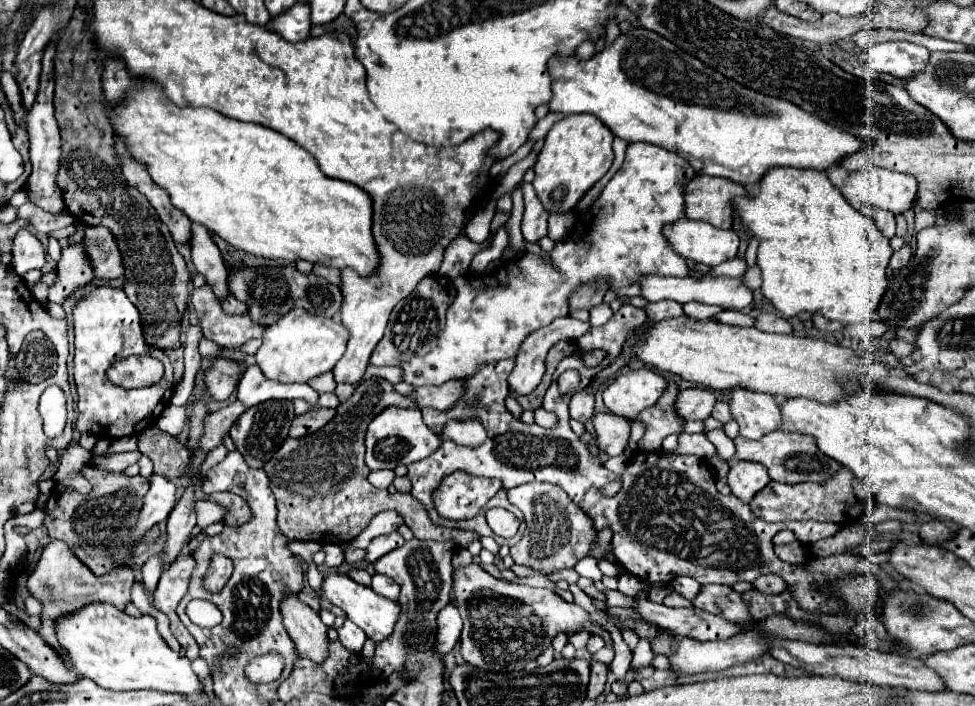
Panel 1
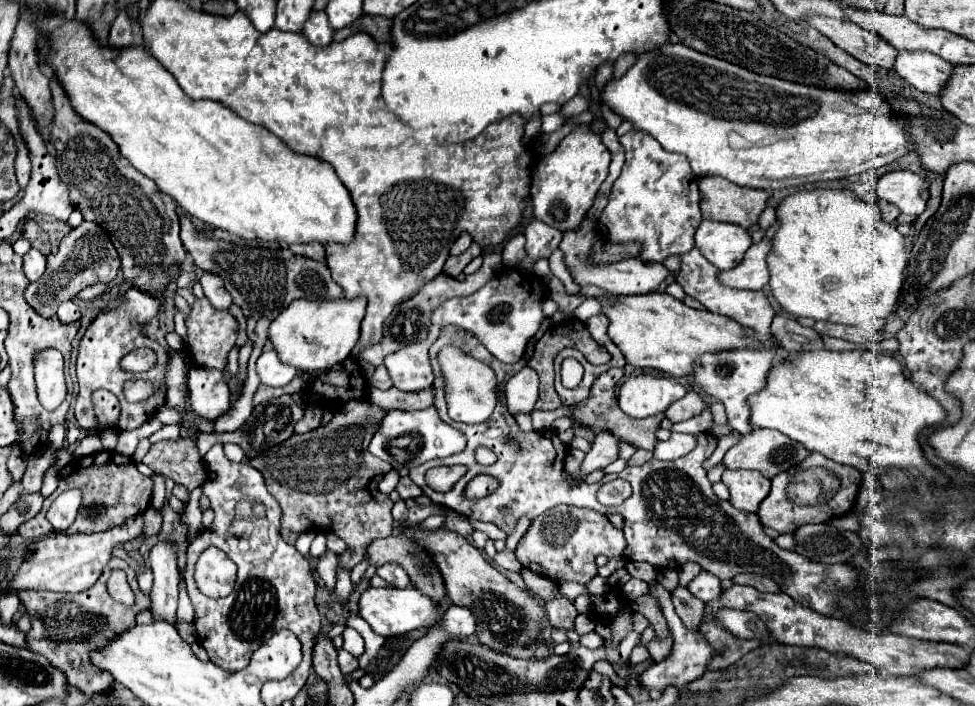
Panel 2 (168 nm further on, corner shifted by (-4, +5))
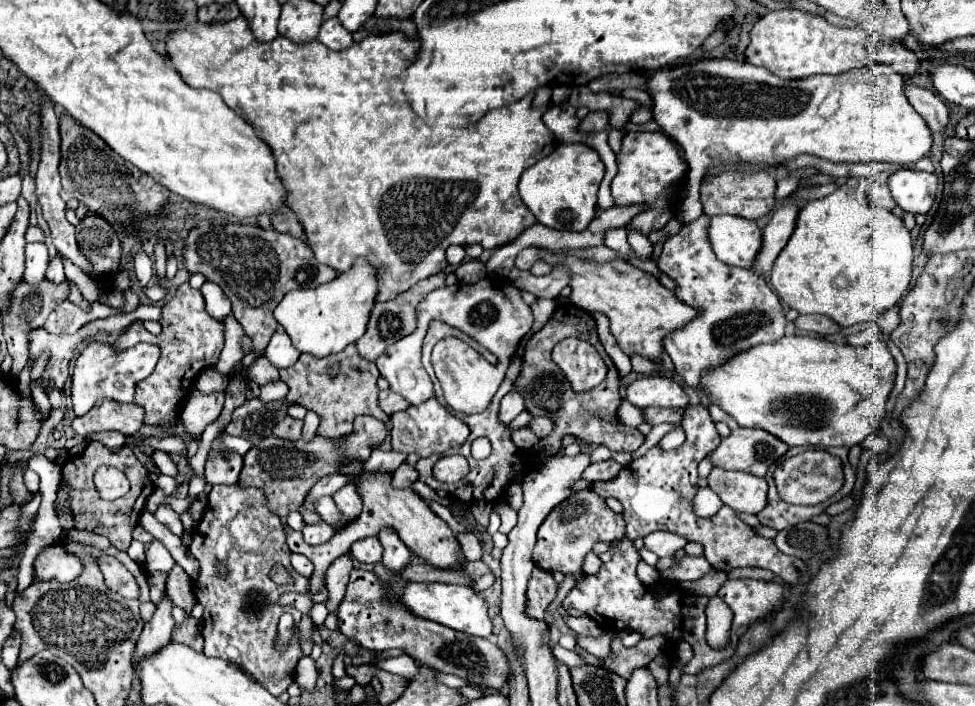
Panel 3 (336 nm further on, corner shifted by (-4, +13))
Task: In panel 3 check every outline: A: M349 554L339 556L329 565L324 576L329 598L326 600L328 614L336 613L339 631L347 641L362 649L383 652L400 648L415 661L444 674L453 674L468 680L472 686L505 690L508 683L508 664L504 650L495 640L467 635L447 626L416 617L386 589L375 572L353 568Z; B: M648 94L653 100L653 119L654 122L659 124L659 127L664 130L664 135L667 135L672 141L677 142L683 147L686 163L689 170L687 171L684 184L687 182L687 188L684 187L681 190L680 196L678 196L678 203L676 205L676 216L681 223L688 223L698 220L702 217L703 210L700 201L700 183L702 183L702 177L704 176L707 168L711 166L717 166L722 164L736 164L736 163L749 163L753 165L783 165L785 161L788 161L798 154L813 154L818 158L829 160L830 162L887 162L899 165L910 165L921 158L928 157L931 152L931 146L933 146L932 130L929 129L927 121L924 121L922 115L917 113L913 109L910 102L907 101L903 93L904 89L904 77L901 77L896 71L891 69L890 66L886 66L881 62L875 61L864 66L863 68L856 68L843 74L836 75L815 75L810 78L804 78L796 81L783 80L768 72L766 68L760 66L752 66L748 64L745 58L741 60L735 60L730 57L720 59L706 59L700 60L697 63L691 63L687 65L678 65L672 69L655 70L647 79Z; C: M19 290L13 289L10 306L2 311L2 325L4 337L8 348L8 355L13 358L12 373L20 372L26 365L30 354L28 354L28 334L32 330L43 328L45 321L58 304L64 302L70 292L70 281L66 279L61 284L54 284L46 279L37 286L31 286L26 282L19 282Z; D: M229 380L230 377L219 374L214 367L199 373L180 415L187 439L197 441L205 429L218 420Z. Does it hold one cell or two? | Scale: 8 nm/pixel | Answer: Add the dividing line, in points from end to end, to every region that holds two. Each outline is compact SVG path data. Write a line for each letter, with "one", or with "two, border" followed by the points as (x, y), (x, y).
A: two, border (354, 569), (349, 573), (345, 591), (336, 608), (336, 612)
B: one
C: one
D: two, border (194, 388), (196, 387), (203, 393), (207, 391), (221, 391), (223, 393)

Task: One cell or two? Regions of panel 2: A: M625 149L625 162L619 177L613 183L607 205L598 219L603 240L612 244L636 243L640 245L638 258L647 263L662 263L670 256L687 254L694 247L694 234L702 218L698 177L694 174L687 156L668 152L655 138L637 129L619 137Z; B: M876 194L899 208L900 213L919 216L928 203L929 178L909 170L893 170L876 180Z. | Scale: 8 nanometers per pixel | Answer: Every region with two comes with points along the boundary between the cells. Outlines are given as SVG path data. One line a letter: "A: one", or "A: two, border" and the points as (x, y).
A: one
B: one

